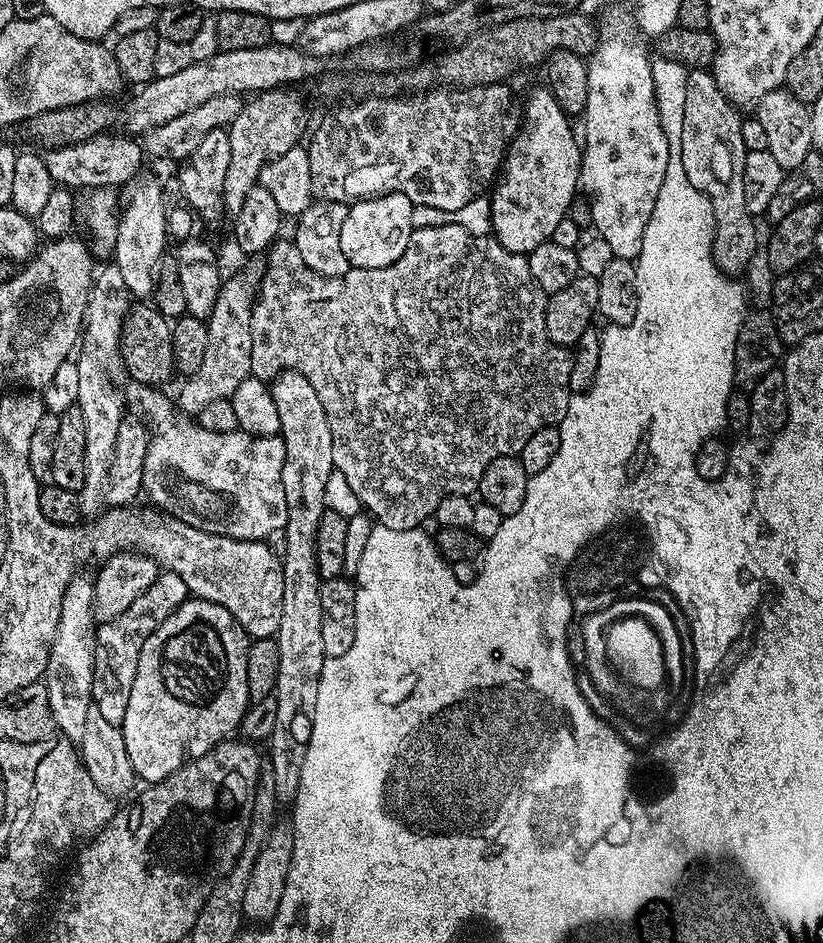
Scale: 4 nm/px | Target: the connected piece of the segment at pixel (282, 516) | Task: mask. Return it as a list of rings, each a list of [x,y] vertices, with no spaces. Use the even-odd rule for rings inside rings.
[[[152,386],[141,387],[140,408],[144,411],[143,419],[150,429],[148,437],[148,449],[146,450],[146,462],[142,466],[142,489],[143,495],[149,496],[153,500],[155,507],[161,513],[171,514],[175,519],[181,520],[183,524],[189,524],[191,528],[196,528],[200,532],[208,532],[211,536],[225,536],[231,540],[263,540],[267,541],[268,536],[283,533],[286,526],[286,494],[282,491],[282,466],[286,458],[284,442],[279,435],[275,436],[252,436],[248,432],[234,431],[226,434],[214,434],[214,430],[201,428],[195,419],[189,418],[185,413],[178,410],[177,405],[168,396],[163,396],[163,391]]]

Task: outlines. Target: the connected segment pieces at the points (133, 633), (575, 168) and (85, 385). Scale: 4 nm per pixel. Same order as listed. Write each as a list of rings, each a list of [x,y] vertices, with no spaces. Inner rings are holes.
[[[161,571],[155,582],[146,590],[146,594],[142,594],[142,598],[131,603],[123,614],[118,614],[118,618],[96,628],[94,676],[99,686],[93,687],[92,698],[95,711],[100,712],[102,718],[106,718],[106,722],[117,726],[123,725],[126,702],[134,686],[134,674],[138,670],[138,658],[142,654],[146,638],[150,638],[150,634],[154,634],[158,625],[166,622],[166,618],[170,618],[170,614],[174,614],[174,610],[178,610],[178,606],[182,606],[189,596],[186,582],[182,582],[178,574]],[[100,684],[104,688],[100,688]]]
[[[547,87],[529,94],[519,131],[508,145],[502,175],[495,181],[496,193],[490,196],[490,232],[506,250],[527,254],[549,243],[552,227],[569,215],[568,207],[580,188],[582,144],[568,124],[570,118]]]
[[[115,266],[104,268],[101,272],[99,269],[94,276],[86,313],[86,340],[88,336],[92,345],[89,346],[88,353],[78,360],[78,407],[86,418],[86,482],[78,495],[80,511],[85,517],[95,517],[101,511],[108,463],[112,461],[114,442],[126,416],[124,400],[120,397],[120,392],[112,381],[112,372],[108,368],[118,364],[118,338],[124,335],[129,307],[130,293],[122,278],[122,270]]]

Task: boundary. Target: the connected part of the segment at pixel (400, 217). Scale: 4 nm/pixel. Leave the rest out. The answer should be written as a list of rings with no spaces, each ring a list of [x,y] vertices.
[[[404,191],[388,192],[353,203],[348,208],[346,222],[342,222],[342,254],[346,254],[348,265],[374,270],[398,262],[410,242],[412,208],[413,204]]]

